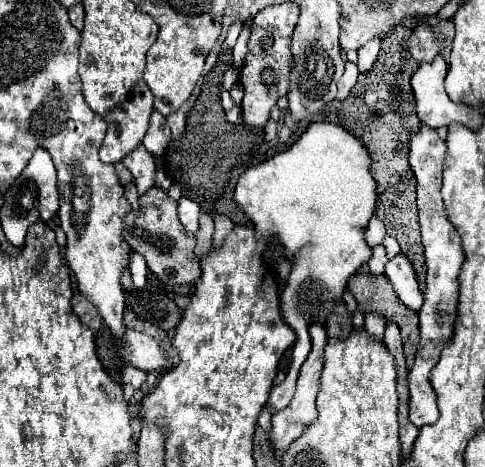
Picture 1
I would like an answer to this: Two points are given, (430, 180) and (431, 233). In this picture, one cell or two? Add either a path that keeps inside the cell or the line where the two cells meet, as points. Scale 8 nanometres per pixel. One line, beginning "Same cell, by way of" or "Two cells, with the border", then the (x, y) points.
Same cell, by way of (428, 232)

